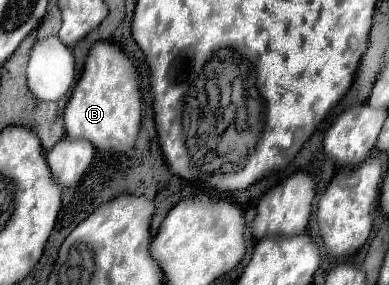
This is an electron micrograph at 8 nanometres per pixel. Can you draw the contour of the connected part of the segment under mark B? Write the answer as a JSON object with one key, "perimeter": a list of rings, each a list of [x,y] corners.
{"perimeter":[[[97,41],[93,45],[63,119],[69,139],[87,139],[95,149],[117,153],[135,147],[141,127],[141,93],[133,63],[117,45],[107,41]]]}

